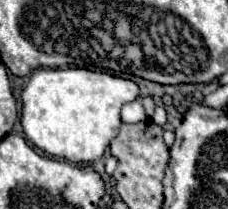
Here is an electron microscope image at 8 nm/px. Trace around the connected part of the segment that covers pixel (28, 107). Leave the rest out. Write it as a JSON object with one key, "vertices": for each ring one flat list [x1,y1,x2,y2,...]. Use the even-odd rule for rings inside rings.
{"vertices":[[73,67,73,69,37,69,25,89,23,89,23,113,21,113,21,125,25,135,43,149,49,155,63,157,71,163,91,163,103,157,105,149,109,147,111,139,117,137,121,127,121,107,125,103,131,103,139,97,139,85,131,79,123,79,117,75,111,75,107,71,91,71,85,67]]}

